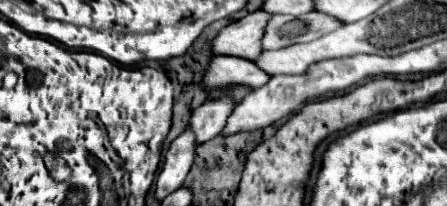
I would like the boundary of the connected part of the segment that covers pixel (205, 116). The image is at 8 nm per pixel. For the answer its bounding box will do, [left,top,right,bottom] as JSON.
[188,97,234,145]

